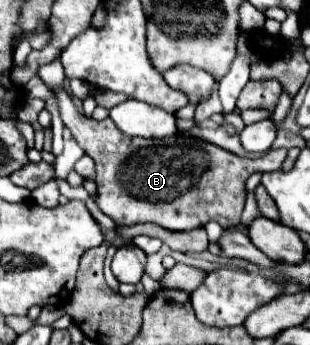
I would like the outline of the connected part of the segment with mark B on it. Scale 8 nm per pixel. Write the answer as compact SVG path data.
M67 89L55 91L61 107L61 119L65 127L73 133L73 139L79 147L95 161L97 167L97 205L109 215L117 225L135 225L135 223L157 223L171 231L191 231L209 221L217 221L223 229L231 229L239 225L239 217L245 205L245 181L251 173L277 171L287 157L287 149L271 149L263 157L257 159L241 159L225 149L219 149L211 143L205 143L195 137L185 137L177 133L173 137L163 139L145 139L145 137L127 137L119 131L119 127L107 117L103 121L87 119L79 113L77 105L71 97L67 97Z

